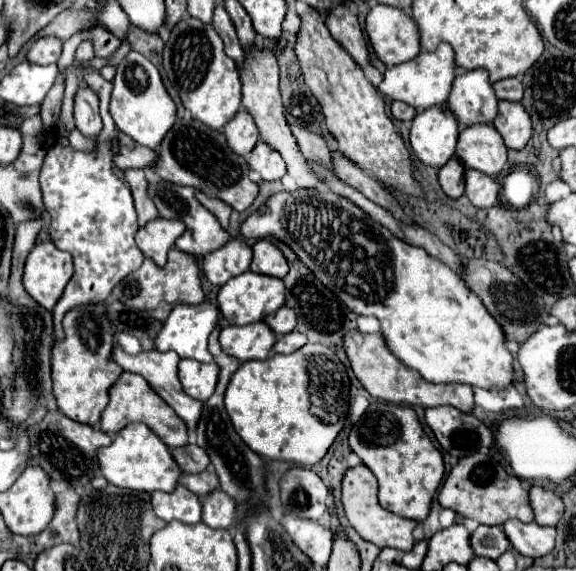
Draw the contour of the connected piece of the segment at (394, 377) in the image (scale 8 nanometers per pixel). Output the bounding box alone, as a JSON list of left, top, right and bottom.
[344,331,474,413]

